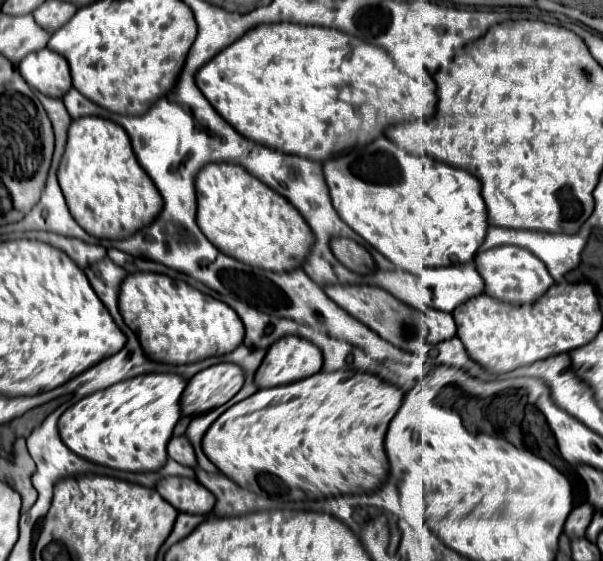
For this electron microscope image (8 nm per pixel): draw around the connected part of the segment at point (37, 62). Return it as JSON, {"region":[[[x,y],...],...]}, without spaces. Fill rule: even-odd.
{"region":[[[48,48],[28,54],[18,64],[18,70],[22,78],[40,94],[62,98],[72,88],[70,68],[66,58]]]}

